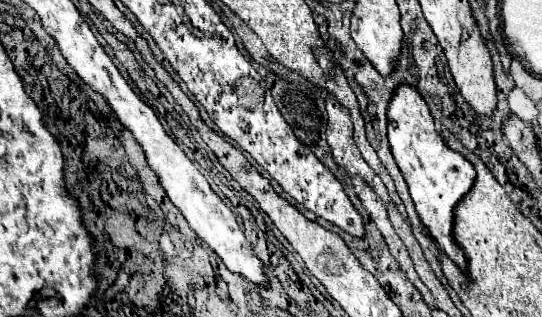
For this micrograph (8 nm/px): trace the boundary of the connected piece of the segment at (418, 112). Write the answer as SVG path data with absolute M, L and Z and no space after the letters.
M398 85L390 97L386 115L388 115L390 149L408 183L410 197L416 205L420 221L428 229L430 237L436 239L436 243L446 251L446 255L452 257L460 269L464 269L466 267L464 253L458 249L452 237L452 211L454 205L462 199L462 195L470 191L474 183L476 171L472 163L444 143L442 135L436 131L430 109L424 97L420 97L420 91L416 87Z

